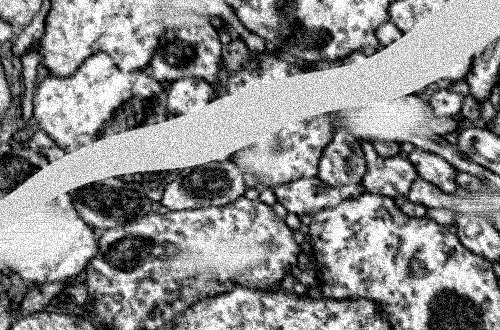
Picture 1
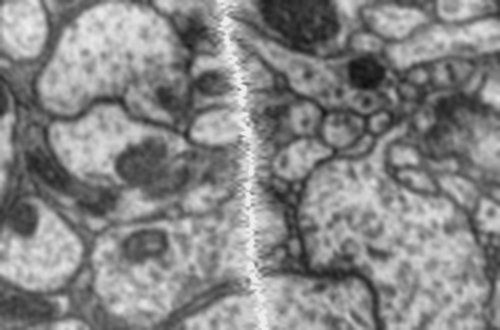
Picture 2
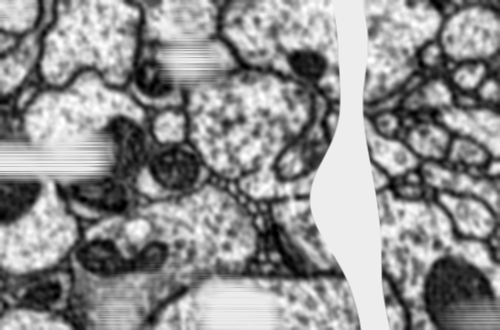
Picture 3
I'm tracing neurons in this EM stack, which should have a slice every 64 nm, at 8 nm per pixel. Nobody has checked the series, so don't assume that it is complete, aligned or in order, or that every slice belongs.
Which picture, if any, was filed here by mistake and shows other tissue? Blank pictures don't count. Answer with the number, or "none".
none

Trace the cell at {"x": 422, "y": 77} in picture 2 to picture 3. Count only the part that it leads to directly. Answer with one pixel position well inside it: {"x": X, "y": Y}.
{"x": 468, "y": 77}

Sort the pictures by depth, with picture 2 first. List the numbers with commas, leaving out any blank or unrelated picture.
2, 1, 3

